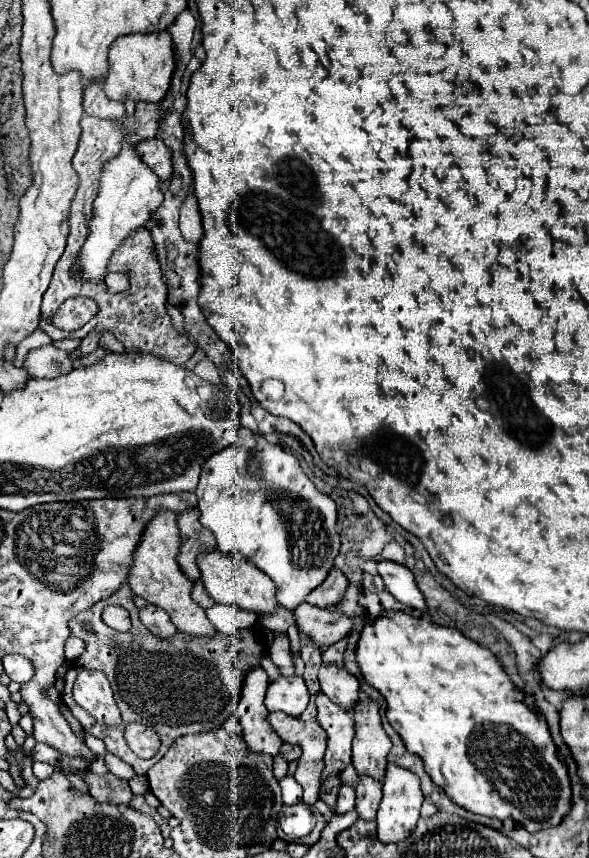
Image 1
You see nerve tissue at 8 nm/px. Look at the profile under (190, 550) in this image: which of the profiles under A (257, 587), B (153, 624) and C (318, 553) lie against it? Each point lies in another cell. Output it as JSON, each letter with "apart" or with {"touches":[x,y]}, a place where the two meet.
{"A":{"touches":[196,562]},"B":"apart","C":{"touches":[206,527]}}

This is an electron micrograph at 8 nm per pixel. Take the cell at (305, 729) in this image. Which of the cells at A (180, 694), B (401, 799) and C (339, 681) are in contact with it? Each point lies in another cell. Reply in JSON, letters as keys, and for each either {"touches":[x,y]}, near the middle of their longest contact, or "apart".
{"A":"apart","B":"apart","C":"apart"}

